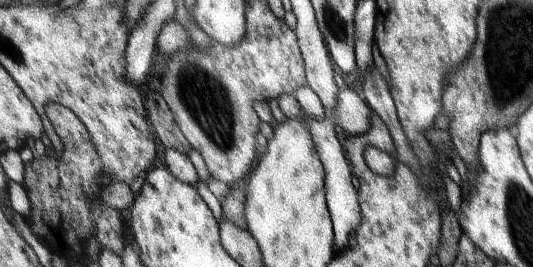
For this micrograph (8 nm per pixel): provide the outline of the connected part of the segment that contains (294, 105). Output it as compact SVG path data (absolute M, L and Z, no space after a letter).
M283 95L277 99L281 111L288 120L302 120L308 133L310 134L314 149L321 161L324 170L324 187L326 190L326 205L332 222L334 232L334 243L338 250L349 247L349 238L355 234L359 223L361 222L360 206L358 203L358 191L352 185L352 172L345 153L338 139L336 127L326 118L316 119L314 116L308 116L299 106L297 99L291 95Z

